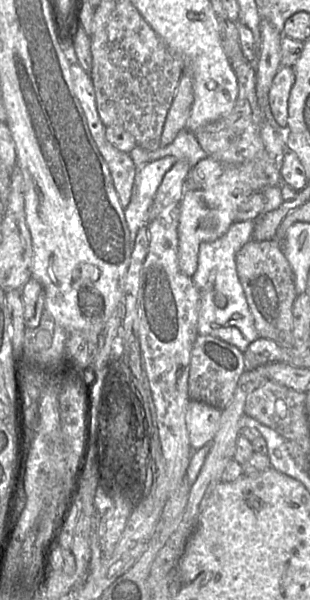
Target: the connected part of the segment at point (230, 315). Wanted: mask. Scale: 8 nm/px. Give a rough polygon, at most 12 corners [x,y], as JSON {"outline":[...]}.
{"outline":[[253,220],[202,242],[191,276],[198,334],[241,352],[260,337],[239,281],[237,252]]}

